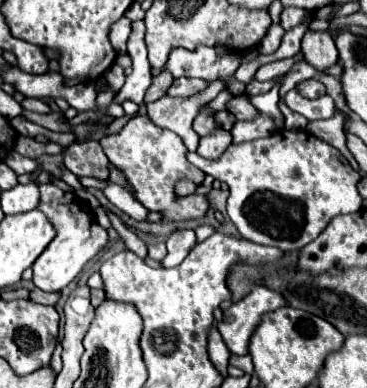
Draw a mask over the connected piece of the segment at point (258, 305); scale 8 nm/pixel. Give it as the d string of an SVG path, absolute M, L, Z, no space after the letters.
M255 286L241 302L225 310L225 318L217 328L231 354L247 354L249 340L261 324L261 318L283 306L287 306L287 300L281 292L267 286Z

